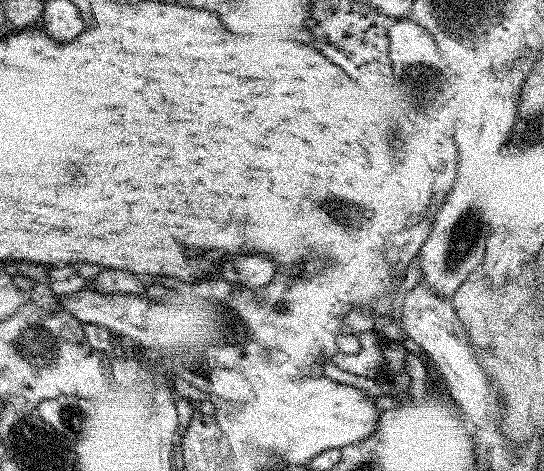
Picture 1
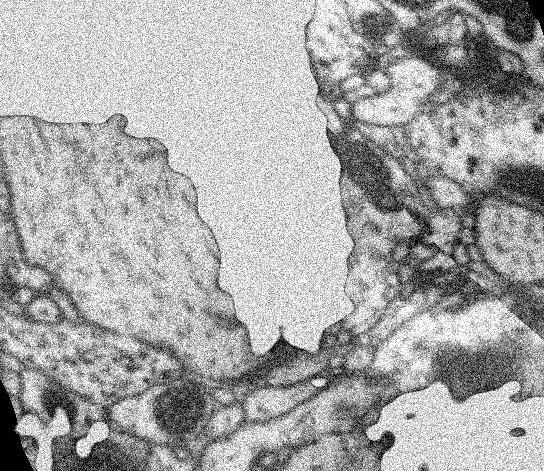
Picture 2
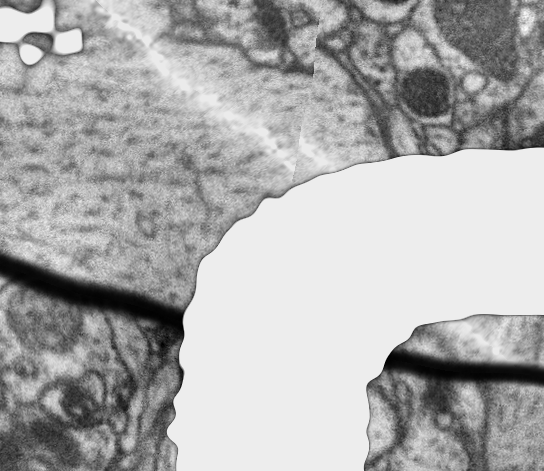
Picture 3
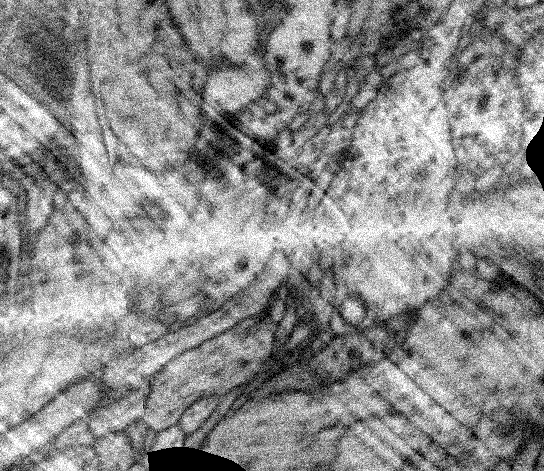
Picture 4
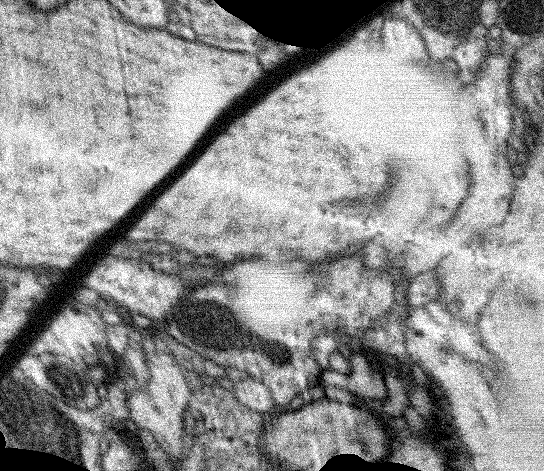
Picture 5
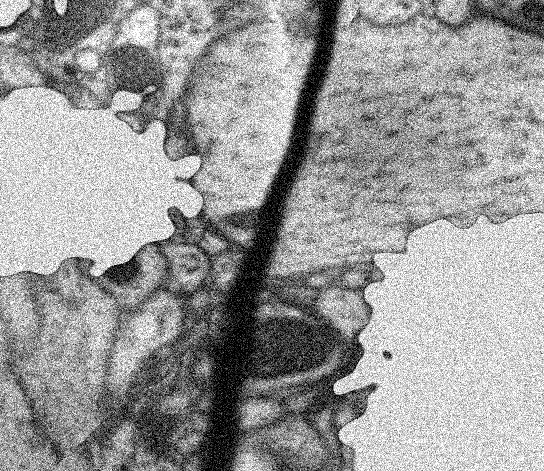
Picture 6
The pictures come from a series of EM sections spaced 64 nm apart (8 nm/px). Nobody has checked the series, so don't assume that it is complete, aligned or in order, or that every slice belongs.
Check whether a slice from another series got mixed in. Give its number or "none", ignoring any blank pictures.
4

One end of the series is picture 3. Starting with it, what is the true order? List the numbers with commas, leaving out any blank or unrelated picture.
3, 6, 1, 5, 2

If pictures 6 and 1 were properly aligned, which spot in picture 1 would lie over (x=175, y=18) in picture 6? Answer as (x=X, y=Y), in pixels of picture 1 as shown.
(x=367, y=39)

